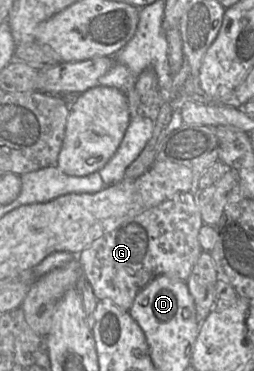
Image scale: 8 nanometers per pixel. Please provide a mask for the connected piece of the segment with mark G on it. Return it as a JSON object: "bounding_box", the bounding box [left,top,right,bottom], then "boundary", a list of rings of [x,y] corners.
{"bounding_box":[77,192,204,311],"boundary":[[[194,192],[179,193],[173,196],[171,199],[168,199],[155,207],[152,207],[138,215],[135,215],[129,218],[128,220],[120,224],[117,228],[104,234],[102,237],[95,240],[88,248],[80,252],[77,255],[77,260],[81,266],[83,277],[90,283],[92,290],[99,301],[110,300],[120,309],[128,311],[130,307],[132,306],[135,300],[135,297],[137,296],[139,291],[142,288],[144,288],[151,280],[161,275],[166,275],[166,276],[176,278],[182,281],[188,280],[198,258],[203,252],[203,249],[198,240],[198,234],[199,234],[200,228],[203,225],[204,223],[202,221],[201,213],[200,213],[200,210],[196,201],[196,192],[195,193]]]}

